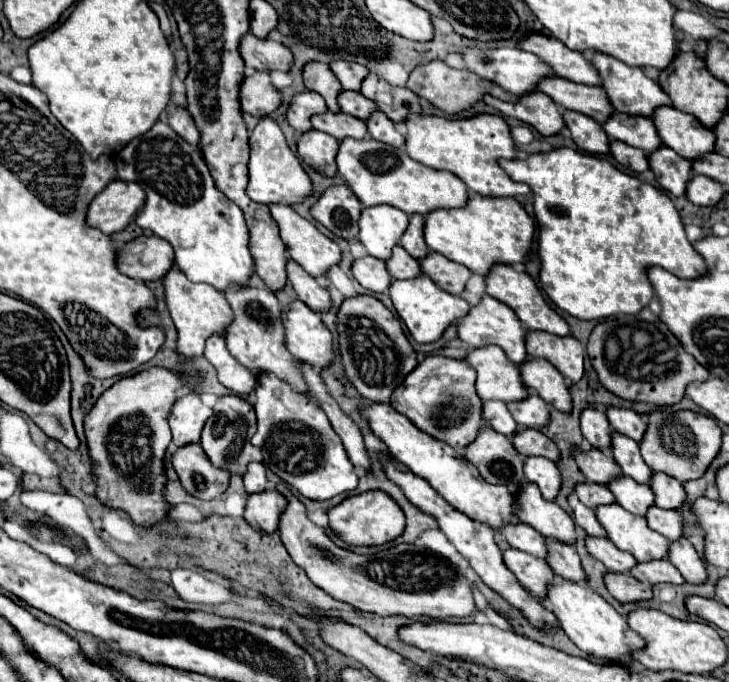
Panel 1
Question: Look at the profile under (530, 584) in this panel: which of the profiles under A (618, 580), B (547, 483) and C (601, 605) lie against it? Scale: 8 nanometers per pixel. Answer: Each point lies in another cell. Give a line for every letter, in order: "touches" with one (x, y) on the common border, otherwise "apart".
A: apart
B: apart
C: touches (547, 586)

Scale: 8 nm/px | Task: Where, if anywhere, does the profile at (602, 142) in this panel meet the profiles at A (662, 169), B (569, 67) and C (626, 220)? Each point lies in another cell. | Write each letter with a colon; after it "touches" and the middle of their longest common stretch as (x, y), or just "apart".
A: apart
B: apart
C: touches (589, 152)

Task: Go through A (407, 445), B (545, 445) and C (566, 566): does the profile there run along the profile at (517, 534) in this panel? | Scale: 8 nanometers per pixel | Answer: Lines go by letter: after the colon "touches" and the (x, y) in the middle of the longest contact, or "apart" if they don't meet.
A: touches (505, 524)
B: apart
C: touches (546, 546)

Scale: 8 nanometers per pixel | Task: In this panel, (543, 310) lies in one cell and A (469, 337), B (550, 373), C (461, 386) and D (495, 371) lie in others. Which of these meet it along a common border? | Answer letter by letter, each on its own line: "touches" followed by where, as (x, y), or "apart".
A: touches (510, 308)
B: apart
C: apart
D: apart

